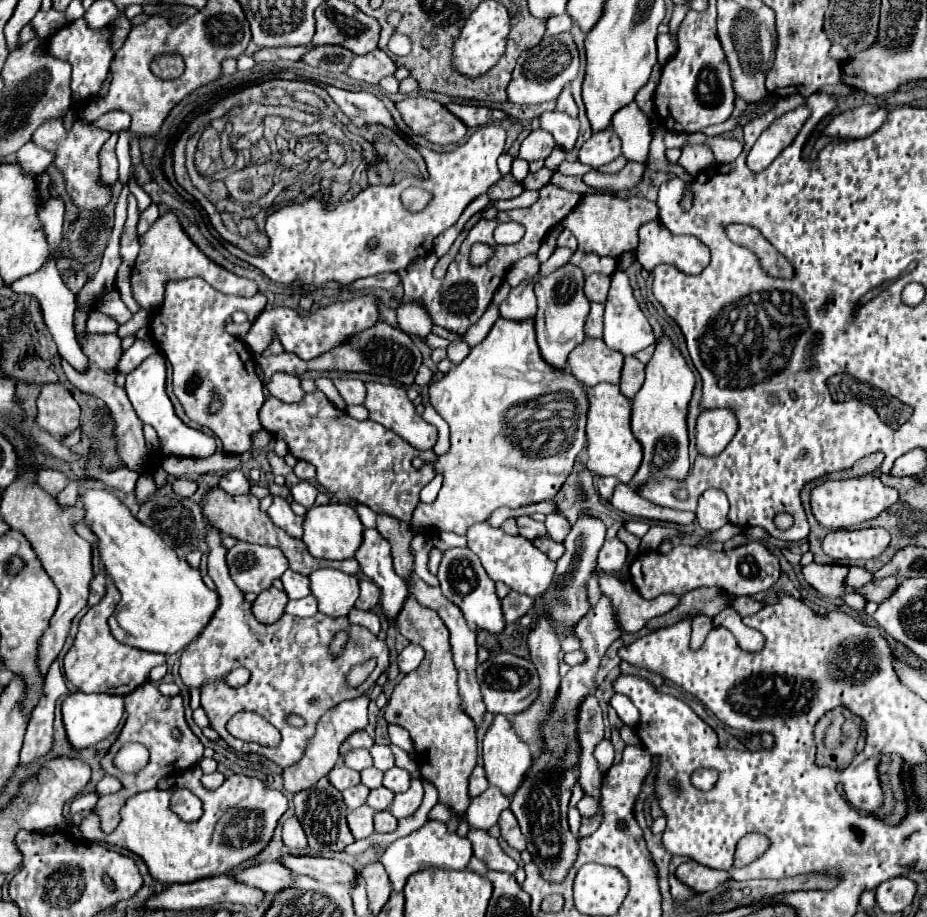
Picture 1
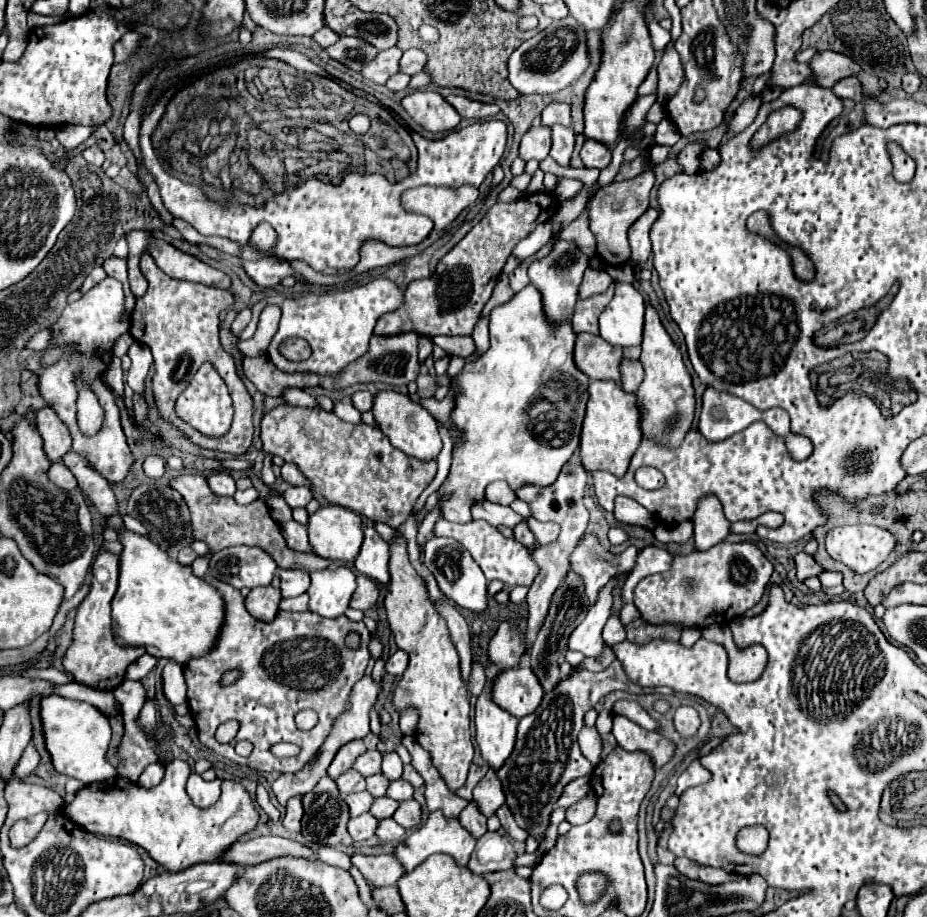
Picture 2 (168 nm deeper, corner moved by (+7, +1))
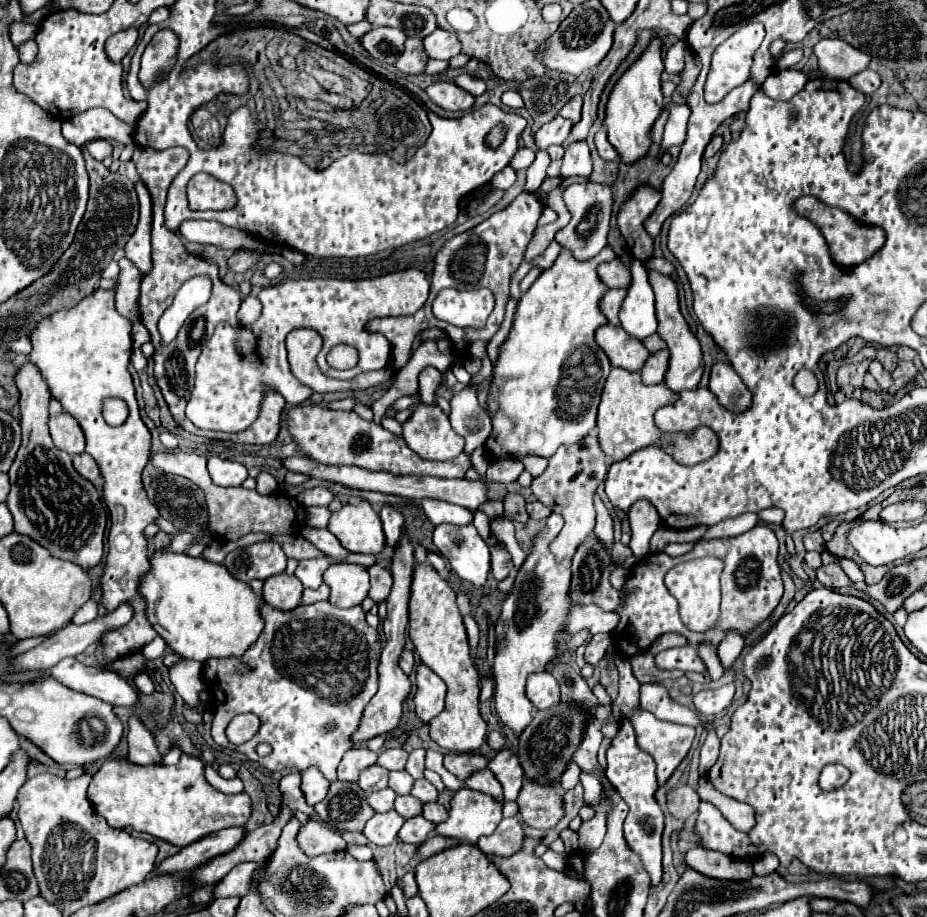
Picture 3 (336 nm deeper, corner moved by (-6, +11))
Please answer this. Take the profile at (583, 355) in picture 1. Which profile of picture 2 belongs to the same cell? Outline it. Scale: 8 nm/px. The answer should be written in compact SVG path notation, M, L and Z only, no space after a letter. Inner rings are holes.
M579 334L575 344L575 364L591 380L615 380L619 382L619 364L623 348L611 346L595 334Z

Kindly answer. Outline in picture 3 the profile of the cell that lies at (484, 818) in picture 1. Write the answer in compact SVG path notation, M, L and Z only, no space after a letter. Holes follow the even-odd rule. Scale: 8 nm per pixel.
M500 750L488 766L496 780L502 784L504 788L504 798L516 800L520 788L522 788L522 766L518 766L518 756L512 750Z

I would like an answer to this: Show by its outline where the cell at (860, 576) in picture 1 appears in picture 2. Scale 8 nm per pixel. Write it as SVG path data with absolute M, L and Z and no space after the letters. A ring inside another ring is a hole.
M823 570L817 578L821 580L823 586L839 586L839 584L843 584L843 574L841 572L827 572L827 570Z

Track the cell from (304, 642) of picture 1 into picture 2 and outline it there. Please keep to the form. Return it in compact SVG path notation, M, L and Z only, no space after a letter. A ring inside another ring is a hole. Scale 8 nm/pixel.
M211 580L211 584L215 584L225 598L225 624L211 654L189 660L183 666L187 680L187 704L195 720L199 742L231 762L249 766L257 772L299 772L305 764L315 760L323 740L333 728L335 718L345 710L353 684L365 674L371 658L367 650L371 634L363 622L351 622L347 616L329 620L309 610L299 614L279 612L273 622L259 622L245 610L245 600L237 588L217 580ZM349 632L359 634L357 648L349 648L345 644ZM231 668L241 668L243 676L227 688L219 686L219 676ZM307 680L333 682L323 688L313 688L313 682L309 686ZM303 708L311 708L319 716L317 726L309 732L295 726L295 714ZM227 720L237 720L241 728L229 744L215 744L215 730ZM241 740L249 740L253 744L253 752L247 758L235 754L235 744ZM279 742L297 744L301 750L299 756L295 760L277 760L271 746Z

